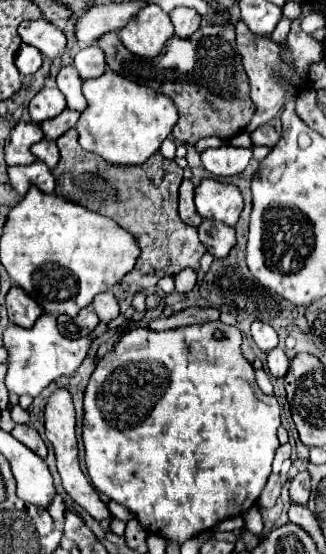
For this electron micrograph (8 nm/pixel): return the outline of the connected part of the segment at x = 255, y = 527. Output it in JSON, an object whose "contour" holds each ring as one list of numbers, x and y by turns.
{"contour":[[253,505,242,516,245,522,246,529,251,531,256,537,260,538,263,530,263,521,258,506]]}

